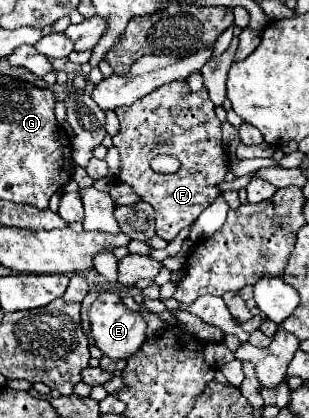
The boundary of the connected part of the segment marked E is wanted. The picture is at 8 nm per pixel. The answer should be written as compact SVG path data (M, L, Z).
M111 291L99 293L99 297L93 301L89 309L89 321L91 321L91 335L95 339L95 347L109 359L115 361L129 359L135 351L139 351L139 347L145 341L145 329L147 329L145 319L139 313L127 309L117 293Z

